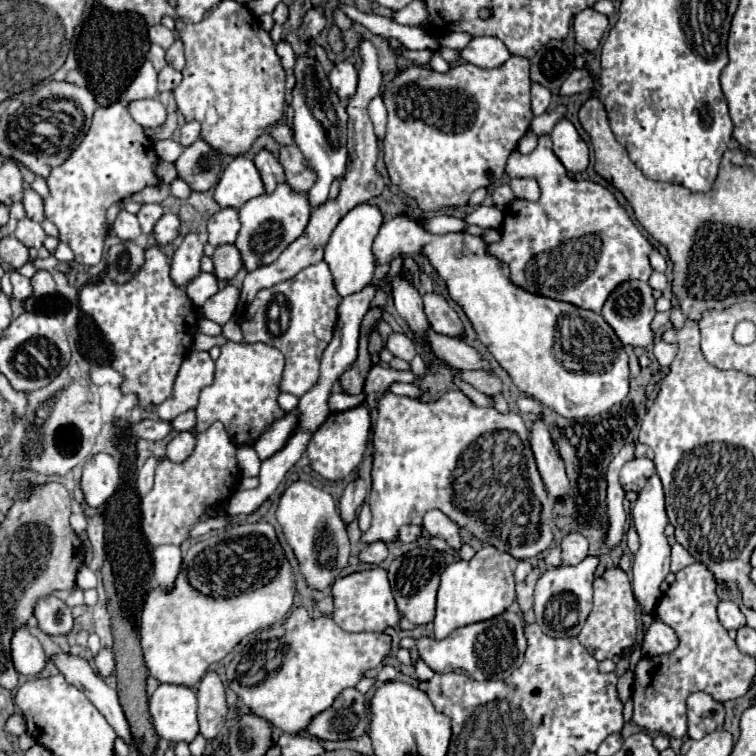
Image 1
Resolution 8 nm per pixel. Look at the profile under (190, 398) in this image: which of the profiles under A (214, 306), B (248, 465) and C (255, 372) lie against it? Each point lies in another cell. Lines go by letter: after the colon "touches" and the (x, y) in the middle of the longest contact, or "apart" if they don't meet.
A: apart
B: apart
C: touches (207, 386)

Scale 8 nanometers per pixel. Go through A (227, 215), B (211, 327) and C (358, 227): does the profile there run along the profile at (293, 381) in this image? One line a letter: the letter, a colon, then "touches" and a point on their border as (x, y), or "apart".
A: apart
B: apart
C: touches (332, 279)

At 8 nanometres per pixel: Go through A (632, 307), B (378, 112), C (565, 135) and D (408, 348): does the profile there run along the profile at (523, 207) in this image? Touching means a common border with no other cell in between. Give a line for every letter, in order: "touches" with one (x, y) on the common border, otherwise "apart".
A: touches (615, 287)
B: apart
C: touches (556, 155)
D: apart

